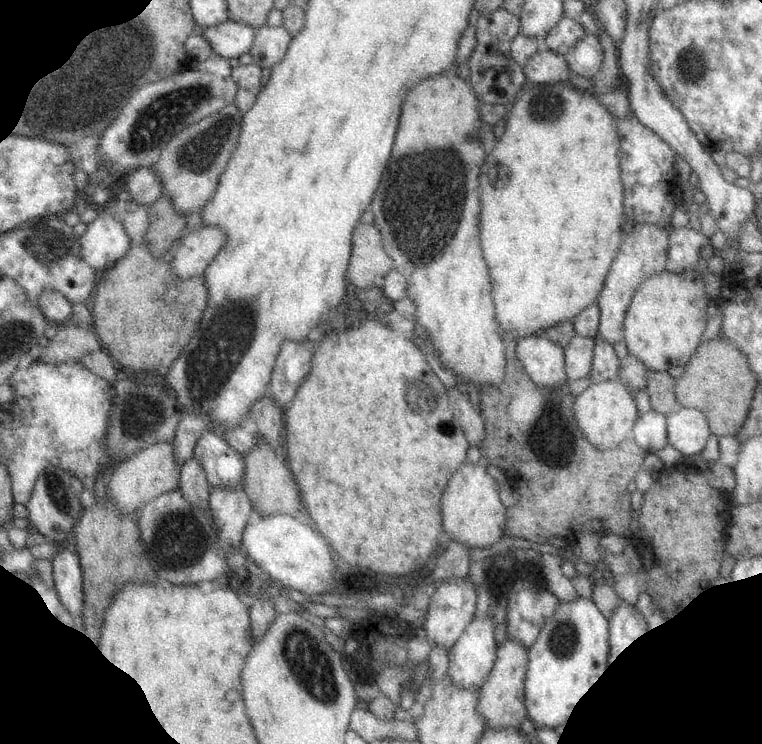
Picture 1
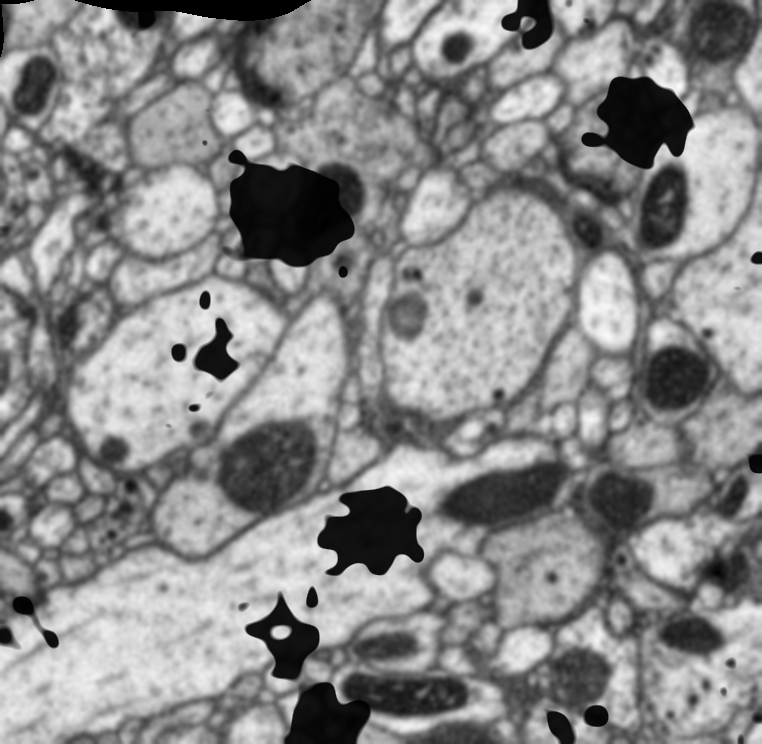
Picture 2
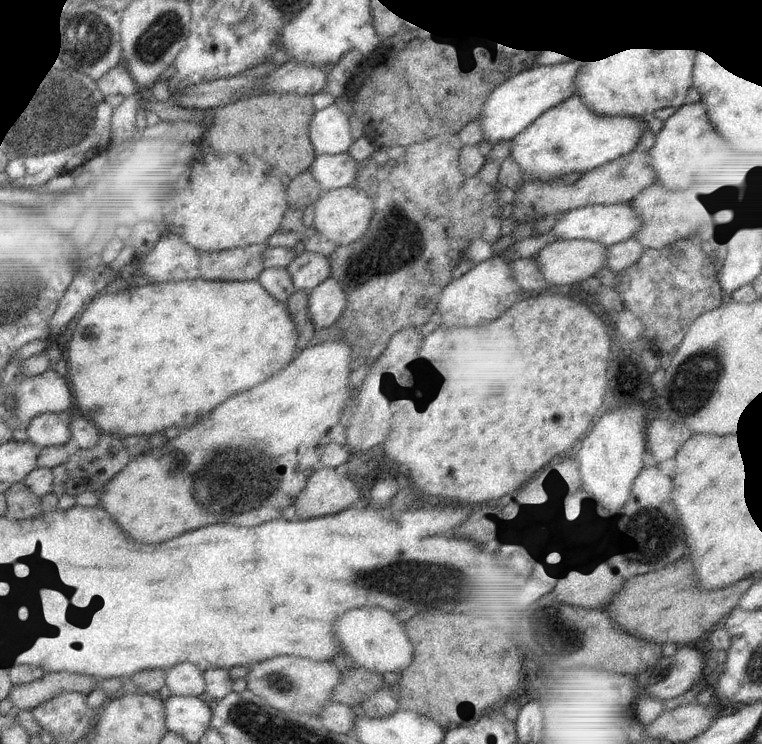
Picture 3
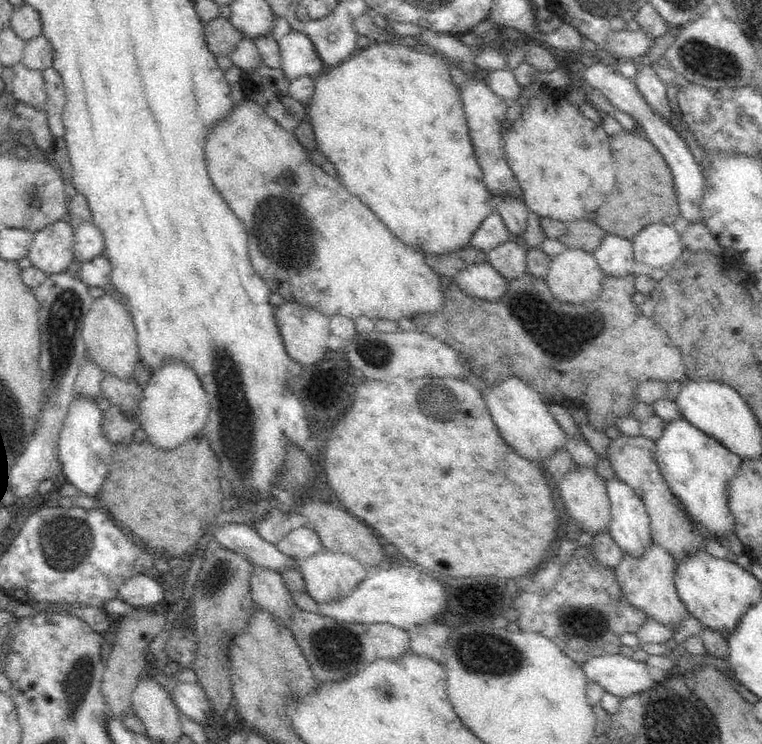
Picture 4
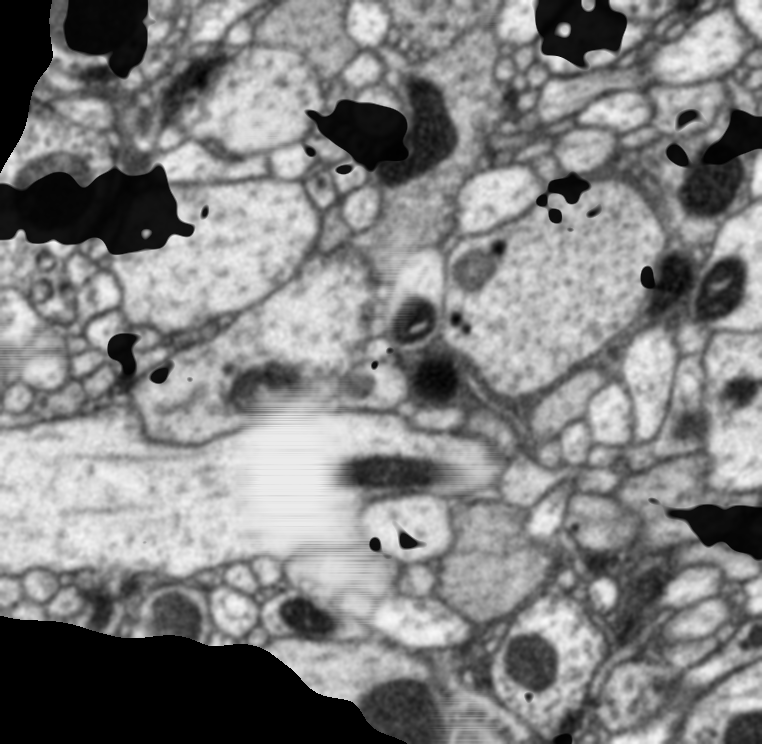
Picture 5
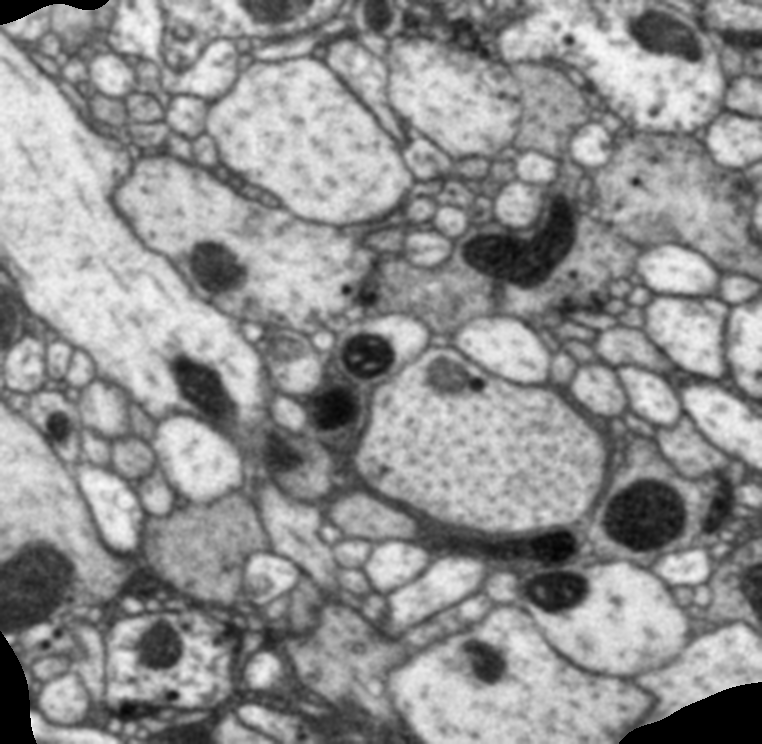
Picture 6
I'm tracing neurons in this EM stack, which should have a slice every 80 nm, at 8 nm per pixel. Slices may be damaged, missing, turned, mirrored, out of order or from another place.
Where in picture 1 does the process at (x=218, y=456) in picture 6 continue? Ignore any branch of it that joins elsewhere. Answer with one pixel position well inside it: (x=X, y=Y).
(x=199, y=249)

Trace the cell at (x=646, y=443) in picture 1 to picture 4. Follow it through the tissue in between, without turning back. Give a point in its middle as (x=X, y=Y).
(x=613, y=254)

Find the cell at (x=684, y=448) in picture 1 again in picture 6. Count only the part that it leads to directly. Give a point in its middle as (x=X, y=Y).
(x=591, y=146)

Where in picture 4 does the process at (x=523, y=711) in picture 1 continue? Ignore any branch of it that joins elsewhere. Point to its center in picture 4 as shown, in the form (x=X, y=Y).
(x=633, y=457)

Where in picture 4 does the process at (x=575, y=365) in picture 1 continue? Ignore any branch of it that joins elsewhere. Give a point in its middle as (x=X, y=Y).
(x=508, y=259)

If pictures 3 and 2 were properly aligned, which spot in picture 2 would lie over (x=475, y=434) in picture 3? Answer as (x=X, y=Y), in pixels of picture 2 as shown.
(x=470, y=346)

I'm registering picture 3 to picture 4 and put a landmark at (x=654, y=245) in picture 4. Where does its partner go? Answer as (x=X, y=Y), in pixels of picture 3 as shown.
(x=325, y=131)

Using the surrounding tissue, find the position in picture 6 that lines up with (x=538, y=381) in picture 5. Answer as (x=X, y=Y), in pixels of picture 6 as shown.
(x=390, y=494)

